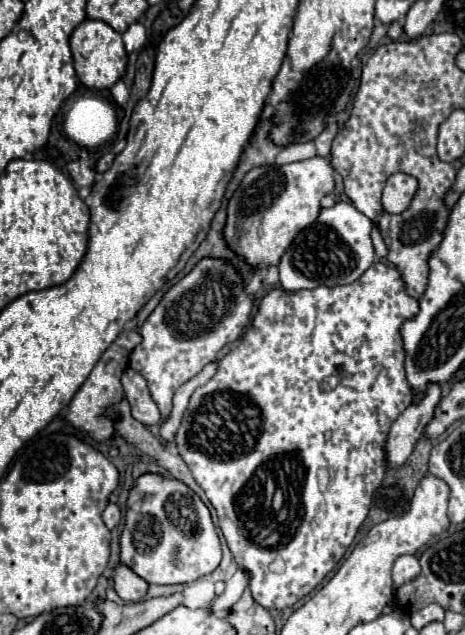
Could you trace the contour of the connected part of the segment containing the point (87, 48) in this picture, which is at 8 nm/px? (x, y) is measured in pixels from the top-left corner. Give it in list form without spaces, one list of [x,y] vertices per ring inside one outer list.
[[[85,19],[75,31],[71,33],[71,53],[77,77],[83,85],[89,89],[109,89],[119,81],[127,67],[127,51],[121,39],[121,33],[117,33],[113,27],[109,27],[103,21]]]

